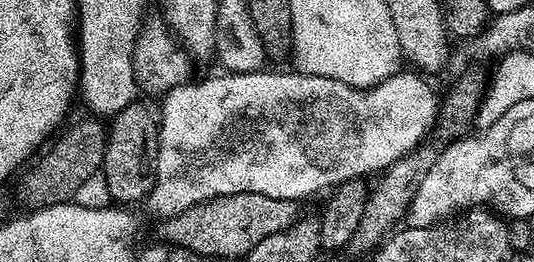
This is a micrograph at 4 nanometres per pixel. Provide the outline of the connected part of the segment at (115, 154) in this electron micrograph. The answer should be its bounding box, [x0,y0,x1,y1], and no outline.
[102,102,160,206]

